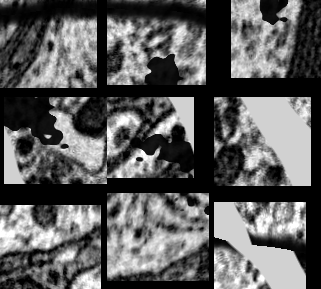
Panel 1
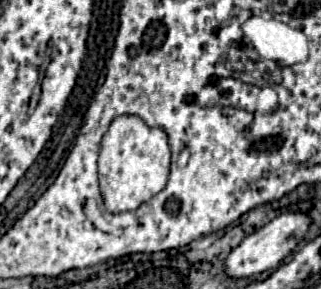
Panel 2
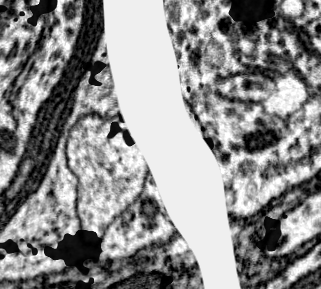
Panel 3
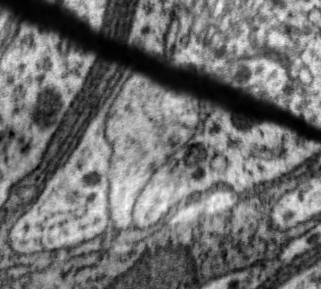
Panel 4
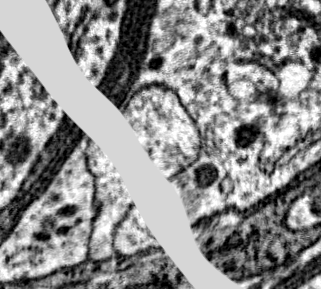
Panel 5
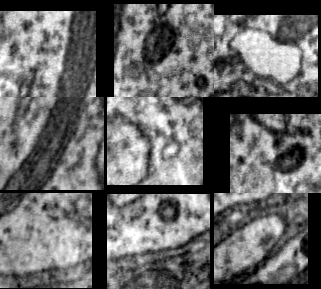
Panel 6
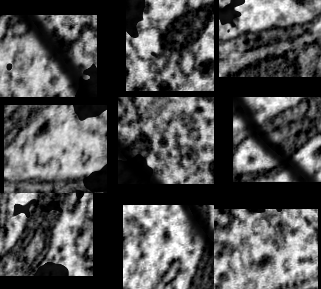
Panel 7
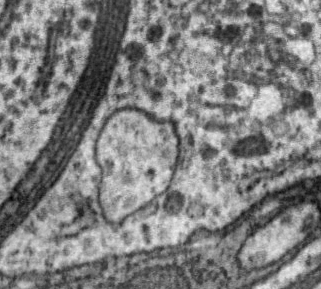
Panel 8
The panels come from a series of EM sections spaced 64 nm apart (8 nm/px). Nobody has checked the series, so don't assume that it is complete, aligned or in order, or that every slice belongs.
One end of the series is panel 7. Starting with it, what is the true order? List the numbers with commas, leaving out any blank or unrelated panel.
7, 1, 6, 2, 8, 3, 4, 5

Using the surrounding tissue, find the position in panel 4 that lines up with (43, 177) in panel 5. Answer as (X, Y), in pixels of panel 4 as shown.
(71, 141)

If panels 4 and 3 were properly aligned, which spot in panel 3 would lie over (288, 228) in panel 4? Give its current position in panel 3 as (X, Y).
(293, 245)

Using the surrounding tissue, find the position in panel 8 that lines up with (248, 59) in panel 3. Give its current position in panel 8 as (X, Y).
(233, 64)

